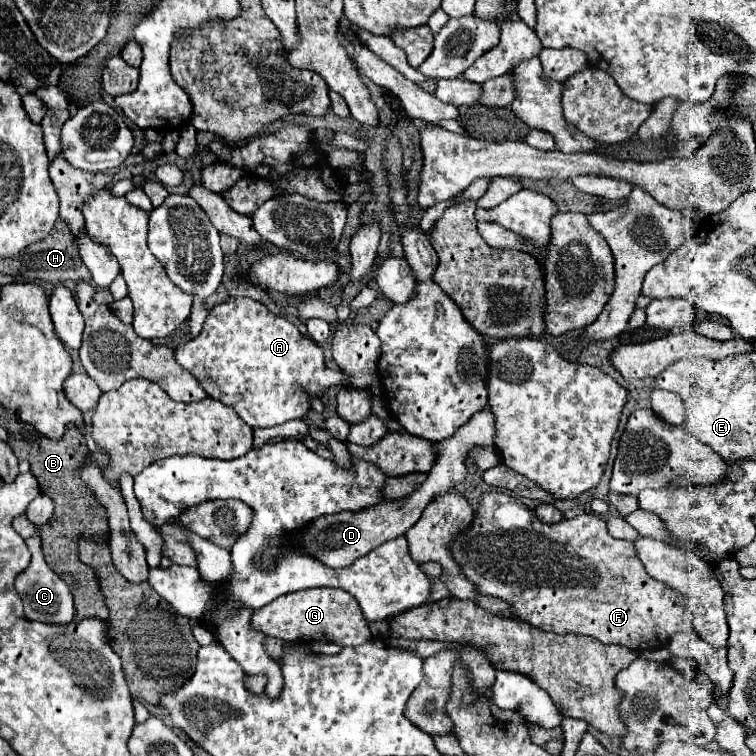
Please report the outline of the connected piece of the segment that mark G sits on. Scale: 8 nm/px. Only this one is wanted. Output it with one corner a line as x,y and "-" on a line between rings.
312,588
284,594
252,616
252,626
272,638
286,642
314,642
328,640
338,646
360,646
372,638
368,622
364,620
354,596
336,588

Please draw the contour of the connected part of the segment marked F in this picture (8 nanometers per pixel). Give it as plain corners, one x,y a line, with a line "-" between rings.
490,492
480,498
480,508
474,516
472,528
460,534
450,548
464,574
482,594
506,600
522,620
528,620
544,632
592,636
604,644
620,644
630,650
652,650
656,646
666,646
672,634
690,630
692,626
690,614
684,606
684,596
648,576
636,556
634,544
612,538
606,522
596,514
580,514
546,526
538,520
536,512
526,508
520,500

